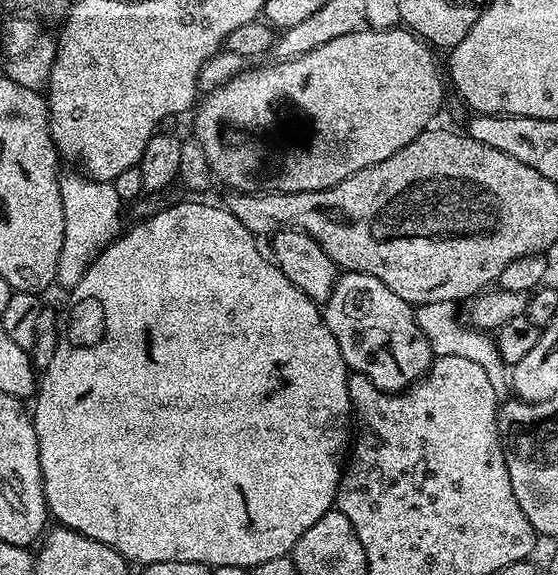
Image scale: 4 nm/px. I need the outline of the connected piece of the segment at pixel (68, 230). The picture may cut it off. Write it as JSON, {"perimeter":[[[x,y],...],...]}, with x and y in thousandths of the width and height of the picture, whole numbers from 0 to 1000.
{"perimeter":[[[115,299],[106,310],[111,363],[116,376],[116,412],[109,447],[104,449],[100,494],[125,506],[156,473],[161,457],[215,407],[220,348],[210,339],[201,317],[159,311],[154,303]]]}

